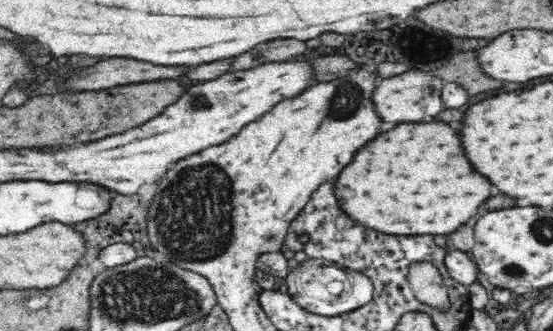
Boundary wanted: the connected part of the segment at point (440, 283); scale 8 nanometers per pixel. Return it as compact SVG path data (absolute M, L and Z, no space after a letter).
M425 260L412 262L406 277L419 302L439 313L446 313L451 308L448 287L434 263Z

